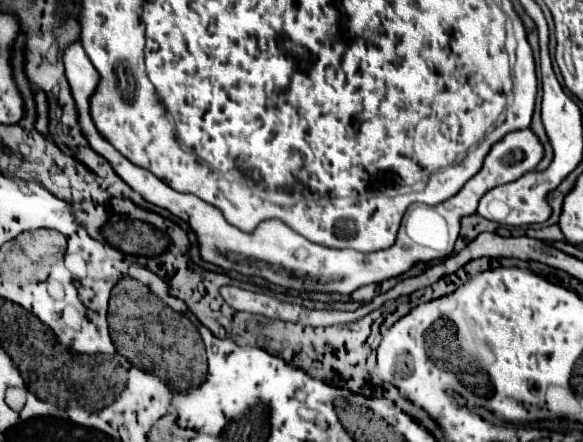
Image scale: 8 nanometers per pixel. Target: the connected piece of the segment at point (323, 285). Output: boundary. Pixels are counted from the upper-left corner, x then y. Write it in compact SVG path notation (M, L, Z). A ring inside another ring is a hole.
M79 40L71 42L65 48L63 62L65 62L65 74L67 74L67 80L69 80L69 86L71 86L71 94L73 94L75 106L77 106L77 122L79 122L79 128L81 128L83 136L91 144L91 148L97 154L101 154L111 164L115 174L125 184L133 188L137 194L141 194L147 202L151 202L159 208L165 208L173 216L185 220L191 226L191 230L197 234L199 256L205 262L211 262L211 264L223 268L225 272L235 270L235 272L245 274L245 276L261 276L267 282L289 288L289 290L325 292L325 294L331 294L331 292L351 294L351 292L355 292L357 288L361 288L365 284L373 284L373 282L381 284L389 278L401 276L419 262L429 262L429 260L447 256L447 254L441 254L441 252L433 252L431 248L421 248L421 244L413 242L405 234L403 224L401 224L397 242L391 248L369 252L369 254L357 252L357 250L335 250L335 248L313 244L313 242L301 238L297 232L289 230L289 226L285 226L277 220L261 222L261 226L257 226L257 230L253 234L245 234L245 232L237 230L235 226L229 226L229 222L225 222L225 216L221 214L221 210L217 210L215 206L209 206L207 202L199 200L193 194L173 192L169 186L165 186L165 182L161 182L149 170L125 162L125 158L121 158L121 154L117 154L117 150L113 150L113 146L109 146L107 142L101 142L101 134L97 134L97 128L93 126L93 120L91 120L89 104L89 94L93 94L93 90L97 88L99 74L97 74L95 66L91 64L89 56L85 54ZM231 256L241 256L241 258L247 258L247 260L233 260Z

